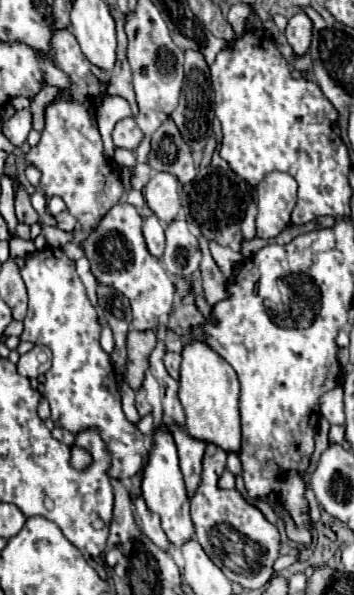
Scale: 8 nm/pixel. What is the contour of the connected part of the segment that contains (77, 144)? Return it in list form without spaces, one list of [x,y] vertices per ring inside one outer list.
[[[57,28],[51,32],[51,58],[55,66],[69,76],[69,86],[59,90],[59,96],[47,104],[41,142],[27,152],[25,160],[41,170],[41,188],[45,196],[63,198],[67,210],[79,220],[81,228],[91,234],[111,206],[121,202],[125,194],[119,166],[103,154],[103,142],[95,118],[97,106],[107,94],[107,72],[99,70],[99,66],[91,66],[91,62],[83,58],[69,28]]]

